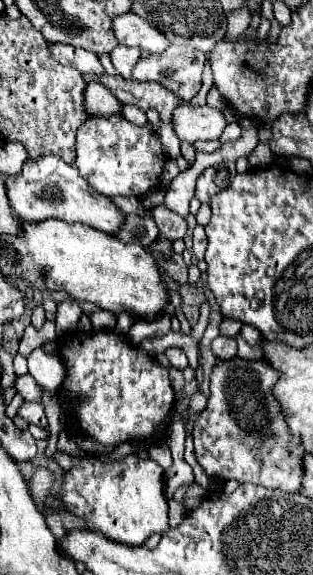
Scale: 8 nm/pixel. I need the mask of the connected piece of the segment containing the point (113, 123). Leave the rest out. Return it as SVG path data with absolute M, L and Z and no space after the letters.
M90 116L76 134L76 168L80 170L80 176L98 192L104 196L144 196L152 188L160 184L160 174L166 164L164 150L160 146L158 134L150 126L134 126L122 116Z

